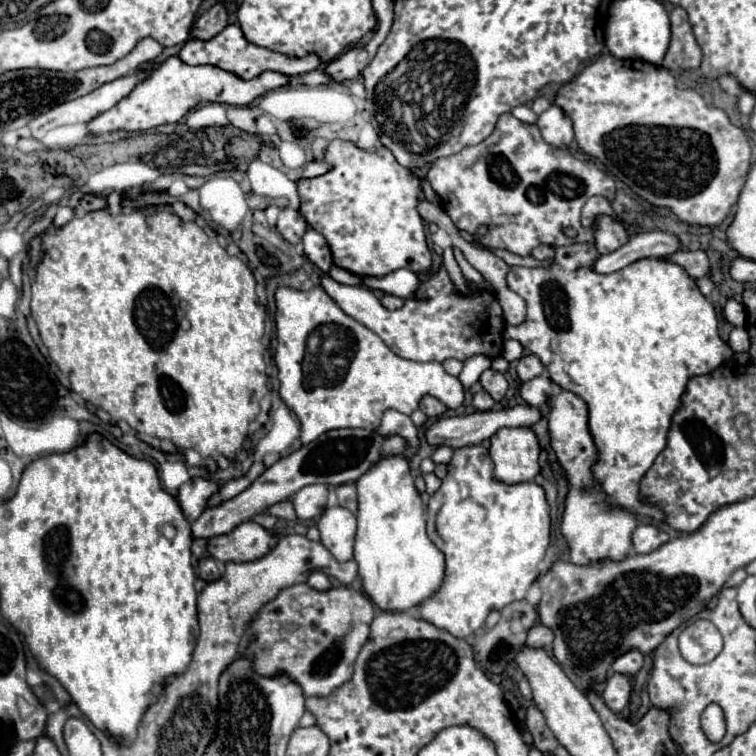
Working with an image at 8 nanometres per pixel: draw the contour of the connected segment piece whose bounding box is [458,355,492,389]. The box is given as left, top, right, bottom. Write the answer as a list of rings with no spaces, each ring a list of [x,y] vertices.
[[[474,355],[474,357],[466,359],[464,361],[464,369],[458,375],[462,387],[464,389],[470,389],[478,381],[478,377],[482,375],[482,371],[486,371],[490,367],[490,363],[492,363],[492,359],[486,357],[486,355]]]

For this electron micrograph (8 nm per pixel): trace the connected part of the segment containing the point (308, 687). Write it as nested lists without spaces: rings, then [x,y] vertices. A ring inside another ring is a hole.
[[[300,583],[284,589],[260,609],[260,617],[250,625],[252,643],[246,655],[254,659],[256,673],[266,677],[286,673],[302,685],[306,697],[324,697],[350,681],[354,661],[370,635],[372,619],[374,603],[362,591],[352,587],[316,591]]]

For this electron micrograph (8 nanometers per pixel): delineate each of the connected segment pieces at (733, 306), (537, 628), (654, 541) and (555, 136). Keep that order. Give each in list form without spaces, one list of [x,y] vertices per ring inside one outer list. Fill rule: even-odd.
[[[726,301],[724,315],[736,327],[744,327],[744,323],[746,323],[746,311],[744,311],[742,303],[738,303],[738,301]]]
[[[536,623],[530,631],[528,631],[528,639],[526,639],[526,645],[528,647],[534,647],[534,649],[546,649],[550,653],[550,645],[554,641],[554,633],[550,633],[550,629],[546,629],[544,625]]]
[[[638,525],[632,537],[632,543],[634,543],[636,553],[650,553],[658,549],[662,543],[666,543],[668,539],[670,539],[668,533],[658,529],[656,525]]]
[[[550,105],[550,109],[538,115],[536,125],[540,127],[544,141],[554,147],[566,147],[574,139],[572,119],[558,105]]]

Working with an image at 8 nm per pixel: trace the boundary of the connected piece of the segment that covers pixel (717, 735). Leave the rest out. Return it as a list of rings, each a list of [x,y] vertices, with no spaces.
[[[710,703],[702,713],[702,731],[710,741],[720,741],[726,733],[724,713],[716,703]]]

